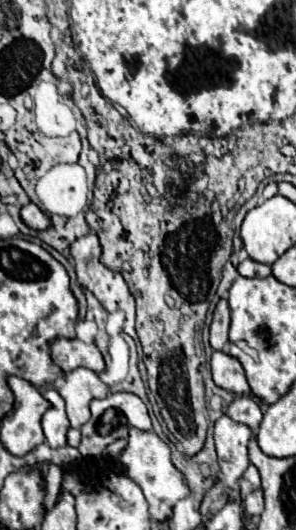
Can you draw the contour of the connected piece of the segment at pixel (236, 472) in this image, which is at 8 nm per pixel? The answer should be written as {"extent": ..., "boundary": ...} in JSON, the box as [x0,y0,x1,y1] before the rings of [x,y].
{"extent":[202,415,252,513],"boundary":[[[222,415],[214,425],[214,441],[218,451],[218,463],[222,469],[222,479],[216,481],[216,485],[210,489],[210,493],[202,501],[202,513],[208,513],[208,507],[222,499],[228,489],[234,487],[236,479],[242,477],[246,467],[250,465],[248,459],[248,439],[252,437],[252,431],[248,425],[236,423],[228,415]]]}

